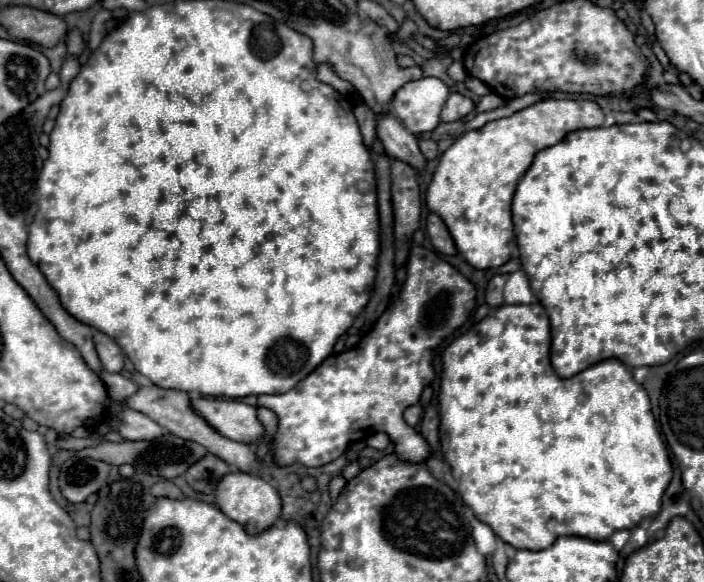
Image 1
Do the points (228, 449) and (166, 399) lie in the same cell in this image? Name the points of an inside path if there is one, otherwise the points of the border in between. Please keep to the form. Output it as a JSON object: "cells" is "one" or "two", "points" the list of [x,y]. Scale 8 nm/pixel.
{"cells":"one","points":[[198,423]]}

